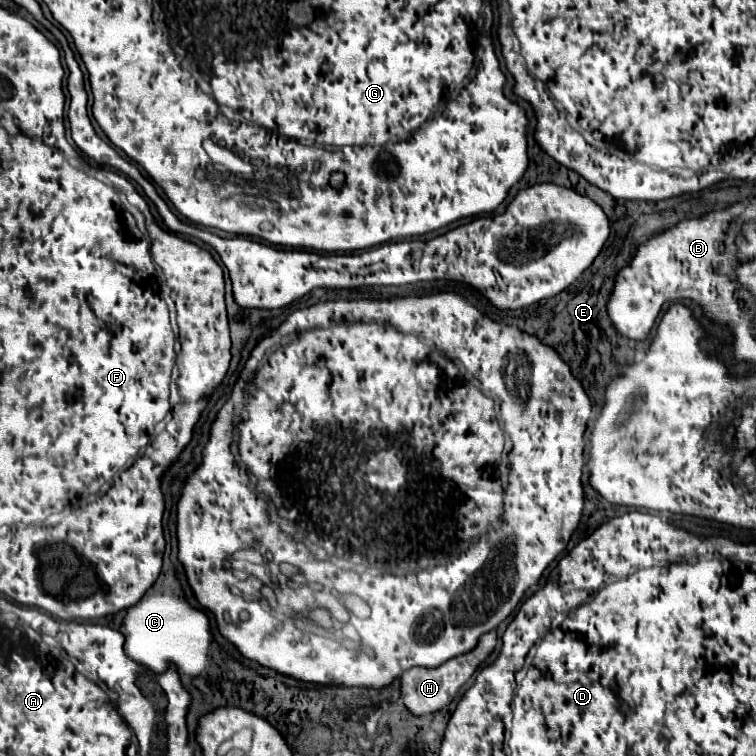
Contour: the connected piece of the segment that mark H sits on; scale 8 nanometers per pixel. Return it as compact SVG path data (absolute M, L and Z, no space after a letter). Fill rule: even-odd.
M486 632L484 636L480 636L476 648L472 652L466 652L464 656L456 656L448 662L444 662L440 668L410 668L402 674L402 696L404 696L404 706L416 714L430 714L436 712L440 708L444 708L446 704L452 702L452 698L456 696L456 692L462 688L462 684L476 672L476 668L486 660L486 656L494 650L496 646L496 632Z

